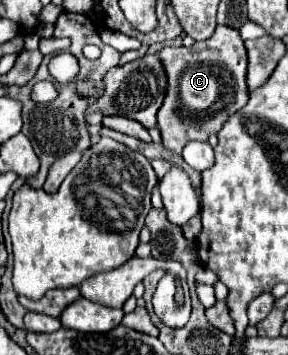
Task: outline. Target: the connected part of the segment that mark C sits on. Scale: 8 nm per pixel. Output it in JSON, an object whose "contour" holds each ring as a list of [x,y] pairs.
{"contour":[[[218,25],[210,39],[196,41],[192,47],[164,47],[158,55],[168,71],[168,93],[158,111],[162,145],[168,151],[180,153],[192,139],[208,141],[208,135],[218,133],[224,121],[248,101],[248,55],[238,29]]]}

